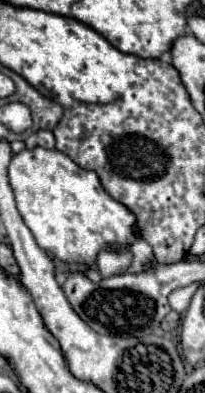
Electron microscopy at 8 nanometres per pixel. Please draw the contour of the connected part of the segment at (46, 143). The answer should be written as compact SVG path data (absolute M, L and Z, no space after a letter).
M41 129L41 131L35 131L35 133L25 141L25 145L27 145L29 149L33 149L33 147L53 149L53 147L55 147L55 137L53 137L53 133L51 133L49 129Z

